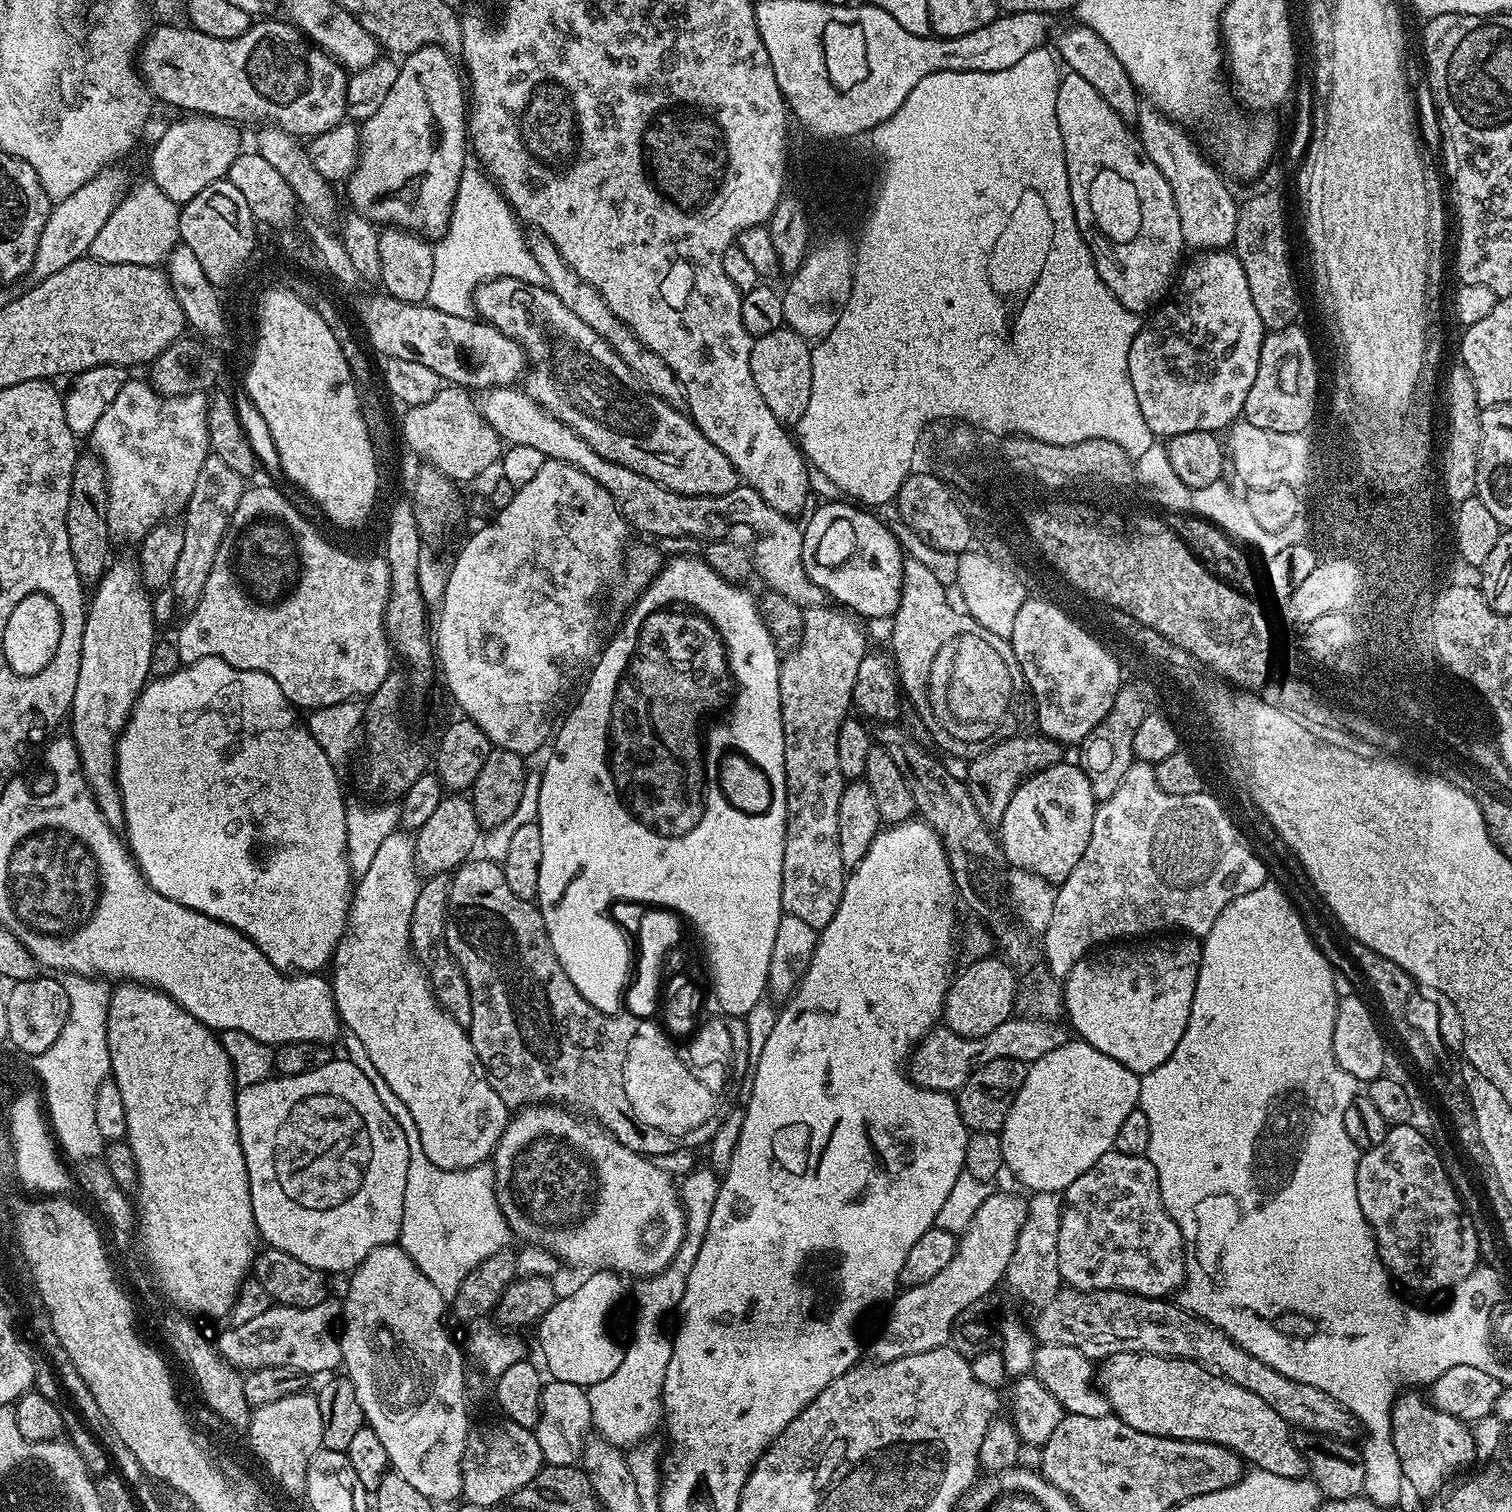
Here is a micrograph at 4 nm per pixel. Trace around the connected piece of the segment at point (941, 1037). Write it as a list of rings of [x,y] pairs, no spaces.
[[[1012,1016],[982,1038],[966,1038],[954,1034],[947,1026],[938,1026],[928,1032],[915,1047],[910,1058],[910,1078],[923,1088],[955,1093],[967,1082],[974,1070],[981,1069],[987,1062],[1008,1057],[1031,1064],[1054,1048],[1064,1045],[1070,1034],[1067,1027],[1061,1024],[1038,1020],[1036,1017]]]

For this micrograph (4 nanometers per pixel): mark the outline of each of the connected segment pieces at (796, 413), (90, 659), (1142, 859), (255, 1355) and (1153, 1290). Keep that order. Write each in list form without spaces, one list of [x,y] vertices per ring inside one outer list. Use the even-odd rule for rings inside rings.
[[[787,326],[755,337],[750,350],[750,374],[754,378],[754,386],[758,386],[758,394],[762,394],[766,406],[770,406],[770,414],[774,414],[774,418],[778,418],[778,422],[785,426],[799,424],[802,414],[806,414],[812,389],[812,348],[809,341]]]
[[[124,560],[118,561],[117,564],[115,561],[109,563],[104,577],[91,593],[84,617],[78,686],[74,686],[74,702],[70,713],[70,724],[72,720],[70,739],[76,743],[88,789],[96,799],[100,813],[112,826],[120,826],[124,823],[124,811],[120,805],[120,787],[116,785],[116,742],[132,716],[132,710],[140,699],[140,693],[144,691],[144,685],[149,683],[150,654],[158,639],[156,624],[152,621],[151,599],[153,600],[153,597],[148,589],[140,582],[139,567],[135,563],[127,564]]]
[[[1133,762],[1130,770],[1126,770],[1126,778],[1122,778],[1122,786],[1110,794],[1110,798],[1099,801],[1094,814],[1094,830],[1090,830],[1090,843],[1086,845],[1086,854],[1078,858],[1078,866],[1070,870],[1070,874],[1064,880],[1064,883],[1056,888],[1056,897],[1054,898],[1054,914],[1050,918],[1050,926],[1042,933],[1044,940],[1044,958],[1048,962],[1047,971],[1057,978],[1063,978],[1070,974],[1074,962],[1078,962],[1083,956],[1089,955],[1097,946],[1105,942],[1120,942],[1123,936],[1140,936],[1136,938],[1148,938],[1153,934],[1164,934],[1169,930],[1179,930],[1181,933],[1203,938],[1208,935],[1208,931],[1218,922],[1218,914],[1226,910],[1234,898],[1242,894],[1250,894],[1258,886],[1268,883],[1269,874],[1267,866],[1257,856],[1257,849],[1248,845],[1244,841],[1242,833],[1236,829],[1234,821],[1228,817],[1228,812],[1211,796],[1207,790],[1201,790],[1194,794],[1166,794],[1162,786],[1158,786],[1156,781],[1156,770],[1153,765],[1146,763]]]
[[[329,1296],[317,1306],[286,1307],[273,1304],[245,1325],[225,1327],[226,1330],[214,1343],[224,1360],[238,1370],[276,1370],[276,1367],[282,1366],[304,1374],[330,1374],[343,1363],[339,1339],[330,1326],[342,1311],[343,1301],[335,1296]]]
[[[1115,1150],[1102,1154],[1082,1178],[1074,1178],[1067,1189],[1062,1193],[1063,1207],[1060,1209],[1060,1225],[1058,1226],[1058,1270],[1060,1279],[1069,1288],[1076,1288],[1079,1292],[1133,1292],[1139,1296],[1154,1296],[1157,1298],[1168,1298],[1183,1285],[1184,1282],[1184,1239],[1178,1230],[1178,1226],[1170,1218],[1166,1206],[1162,1202],[1162,1194],[1158,1186],[1158,1170],[1148,1161],[1147,1155],[1131,1156],[1122,1154]]]

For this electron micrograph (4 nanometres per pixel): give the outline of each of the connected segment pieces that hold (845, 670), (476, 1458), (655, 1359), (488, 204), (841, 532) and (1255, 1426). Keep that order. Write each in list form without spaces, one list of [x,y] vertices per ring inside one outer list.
[[[828,607],[803,609],[802,640],[794,651],[787,653],[781,659],[778,674],[788,795],[780,906],[787,915],[798,918],[806,922],[806,926],[817,930],[826,927],[834,918],[844,889],[846,869],[842,862],[842,850],[838,850],[838,802],[842,802],[842,790],[846,781],[838,766],[838,730],[842,722],[849,719],[852,691],[854,682],[858,678],[858,666],[869,651],[868,640],[864,637],[863,630],[855,624],[857,621],[839,607]]]
[[[507,1418],[501,1421],[501,1424],[488,1424],[485,1428],[473,1427],[469,1431],[460,1463],[463,1499],[469,1504],[482,1506],[485,1510],[492,1510],[495,1504],[504,1504],[545,1466],[535,1431],[518,1426]]]
[[[666,1339],[664,1344],[635,1344],[629,1341],[624,1353],[624,1363],[618,1370],[603,1382],[597,1382],[587,1387],[587,1402],[590,1403],[590,1412],[593,1429],[603,1438],[616,1447],[628,1448],[639,1441],[653,1435],[663,1419],[663,1390],[666,1365],[672,1353],[672,1341]]]
[[[466,166],[458,182],[458,194],[454,198],[452,217],[448,229],[435,241],[434,279],[430,282],[427,303],[443,308],[474,308],[474,297],[478,289],[490,280],[509,276],[527,284],[544,284],[542,266],[534,262],[534,254],[528,249],[525,233],[520,233],[518,218],[500,189],[492,183],[481,167]]]
[[[852,502],[844,503],[848,504],[822,505],[809,518],[808,525],[803,525],[802,559],[806,574],[831,599],[833,596],[837,605],[852,604],[851,611],[857,617],[891,618],[900,601],[905,553],[900,553],[895,534],[878,517],[871,516],[871,511]]]
[[[1123,1352],[1099,1361],[1094,1379],[1108,1399],[1109,1409],[1114,1415],[1143,1434],[1217,1444],[1236,1452],[1242,1461],[1249,1465],[1252,1463],[1259,1471],[1278,1474],[1282,1478],[1299,1480],[1305,1475],[1304,1459],[1296,1449],[1293,1433],[1282,1414],[1270,1410],[1270,1406],[1266,1406],[1266,1402],[1262,1402],[1258,1394],[1250,1394],[1250,1390],[1242,1390],[1242,1386],[1234,1386],[1234,1382],[1218,1374],[1210,1374],[1202,1365],[1192,1360],[1179,1360],[1176,1356],[1159,1356],[1145,1352]]]

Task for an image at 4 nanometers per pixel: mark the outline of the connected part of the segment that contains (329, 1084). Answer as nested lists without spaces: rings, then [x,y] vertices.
[[[333,1058],[330,1062],[326,1062],[326,1066],[318,1066],[314,1070],[310,1070],[306,1074],[294,1074],[293,1076],[273,1075],[271,1078],[251,1084],[245,1088],[240,1088],[236,1094],[236,1121],[238,1122],[238,1138],[242,1146],[242,1154],[246,1158],[246,1174],[250,1184],[250,1206],[254,1210],[254,1222],[256,1228],[260,1232],[260,1240],[269,1248],[277,1248],[286,1254],[290,1254],[290,1258],[298,1258],[298,1262],[306,1262],[306,1266],[314,1266],[314,1270],[325,1274],[333,1274],[332,1272],[351,1273],[357,1266],[364,1261],[366,1254],[370,1254],[370,1250],[374,1250],[378,1246],[386,1246],[399,1241],[400,1231],[402,1230],[402,1202],[406,1198],[406,1166],[410,1166],[410,1150],[406,1146],[406,1134],[402,1134],[402,1126],[398,1126],[398,1122],[394,1122],[394,1118],[388,1111],[382,1107],[382,1101],[378,1099],[378,1094],[374,1091],[374,1086],[370,1086],[367,1080],[365,1069],[356,1064],[351,1064],[348,1060],[340,1060]]]

